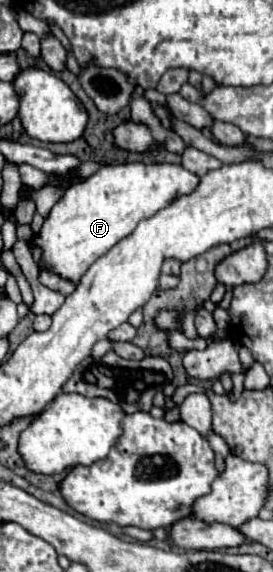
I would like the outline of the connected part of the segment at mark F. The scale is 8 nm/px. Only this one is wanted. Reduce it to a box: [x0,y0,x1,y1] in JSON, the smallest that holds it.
[32,161,200,281]

